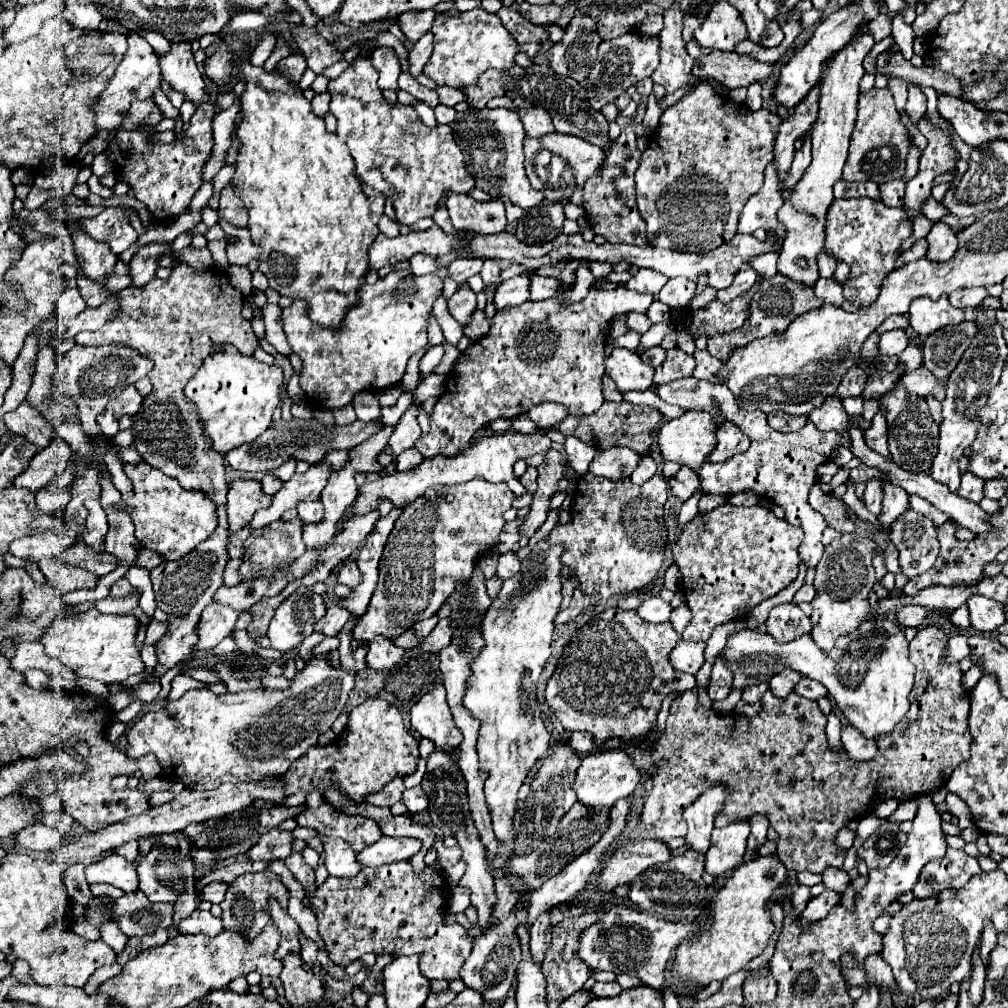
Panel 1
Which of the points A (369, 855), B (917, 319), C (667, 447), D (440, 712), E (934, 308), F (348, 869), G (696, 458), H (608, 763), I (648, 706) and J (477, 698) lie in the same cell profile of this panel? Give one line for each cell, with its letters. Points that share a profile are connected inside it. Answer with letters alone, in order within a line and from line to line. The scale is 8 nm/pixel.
A
B E
C G
D
F
H
I
J

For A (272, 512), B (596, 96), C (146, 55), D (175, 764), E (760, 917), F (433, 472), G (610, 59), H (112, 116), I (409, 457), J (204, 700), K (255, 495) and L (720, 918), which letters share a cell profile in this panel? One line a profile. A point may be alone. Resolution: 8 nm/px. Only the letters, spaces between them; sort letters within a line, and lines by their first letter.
A
B G
C H
D J
E L
F
I
K

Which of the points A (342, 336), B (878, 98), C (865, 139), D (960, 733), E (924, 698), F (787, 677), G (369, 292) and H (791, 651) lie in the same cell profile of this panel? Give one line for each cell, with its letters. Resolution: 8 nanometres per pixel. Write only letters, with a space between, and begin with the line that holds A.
A G
B C
D E
F
H

